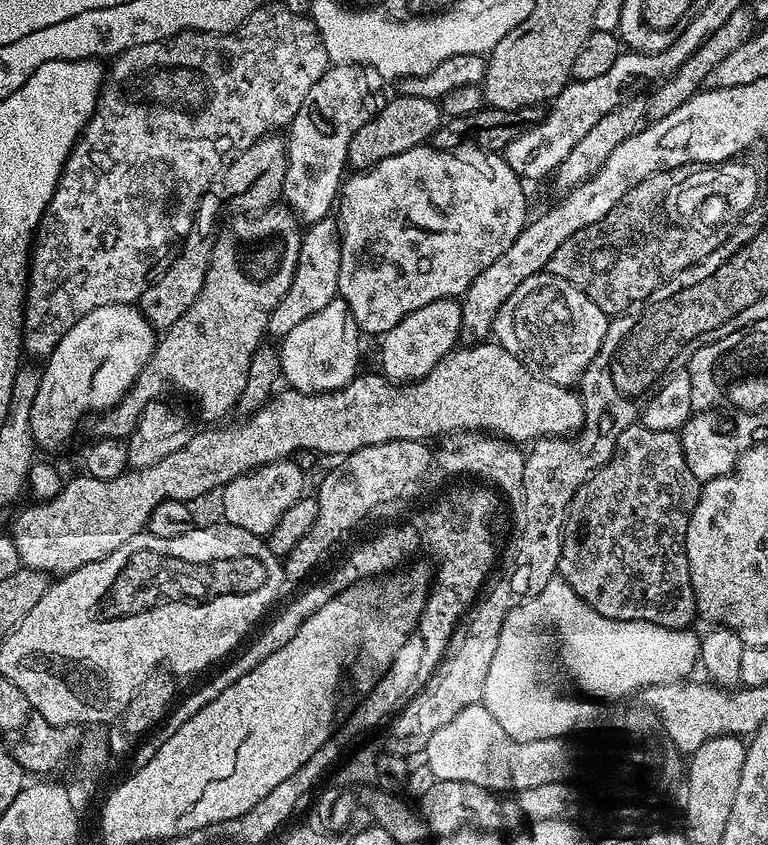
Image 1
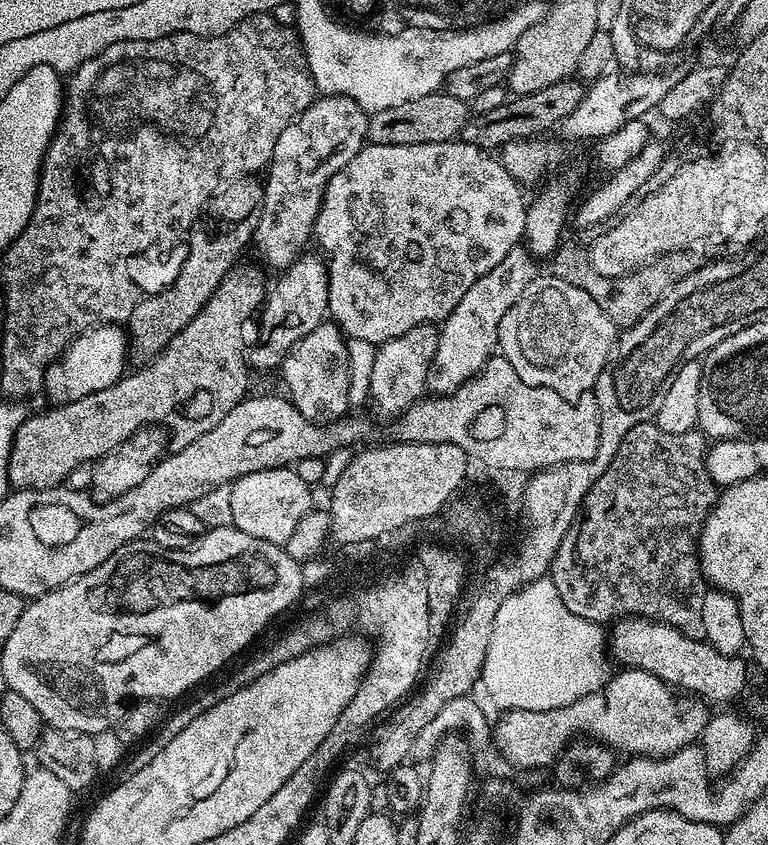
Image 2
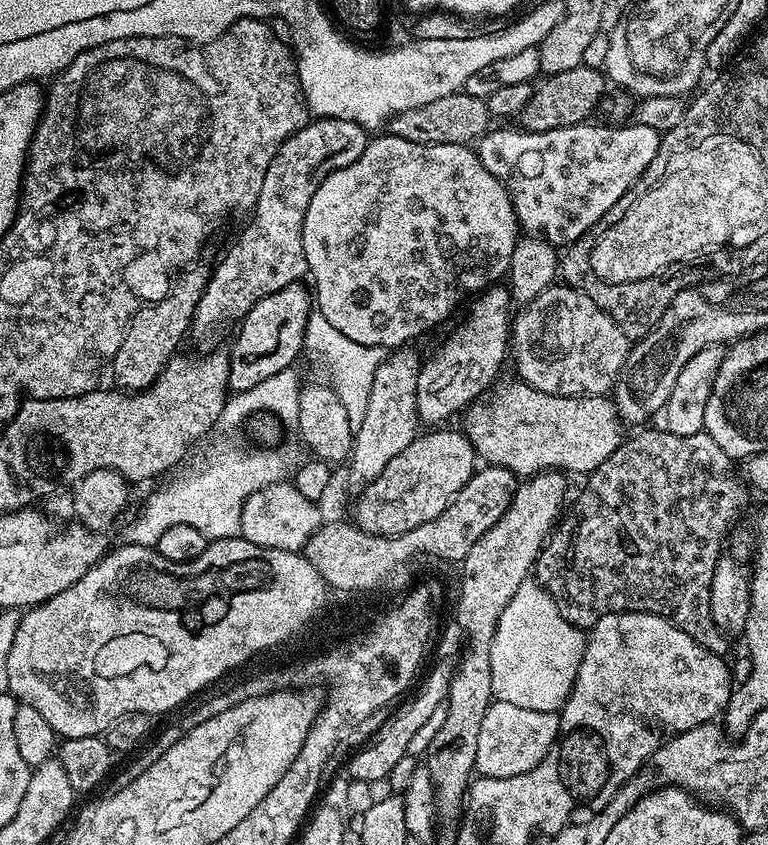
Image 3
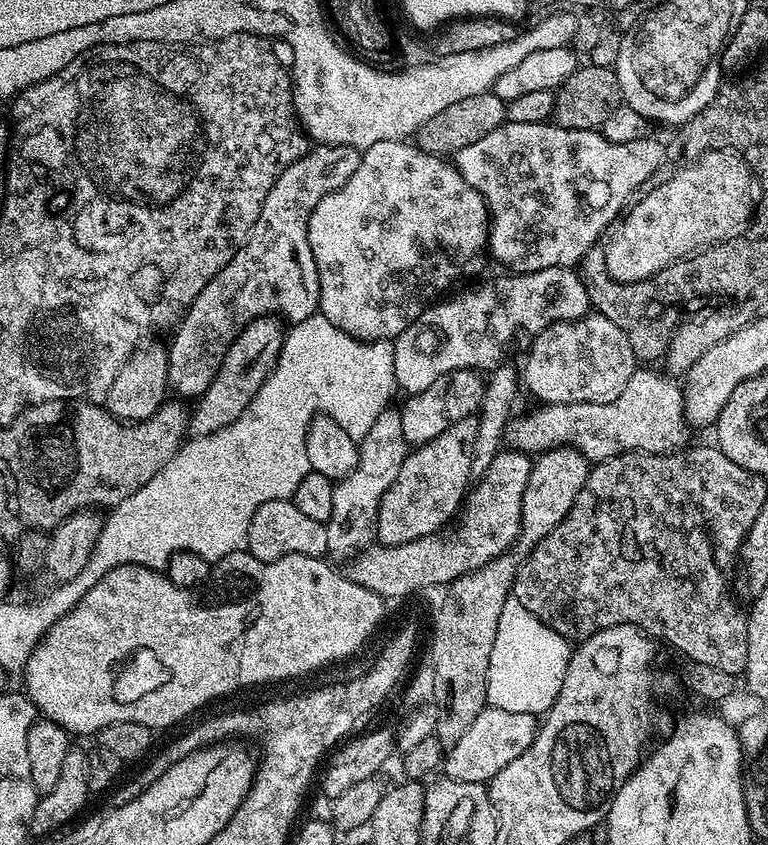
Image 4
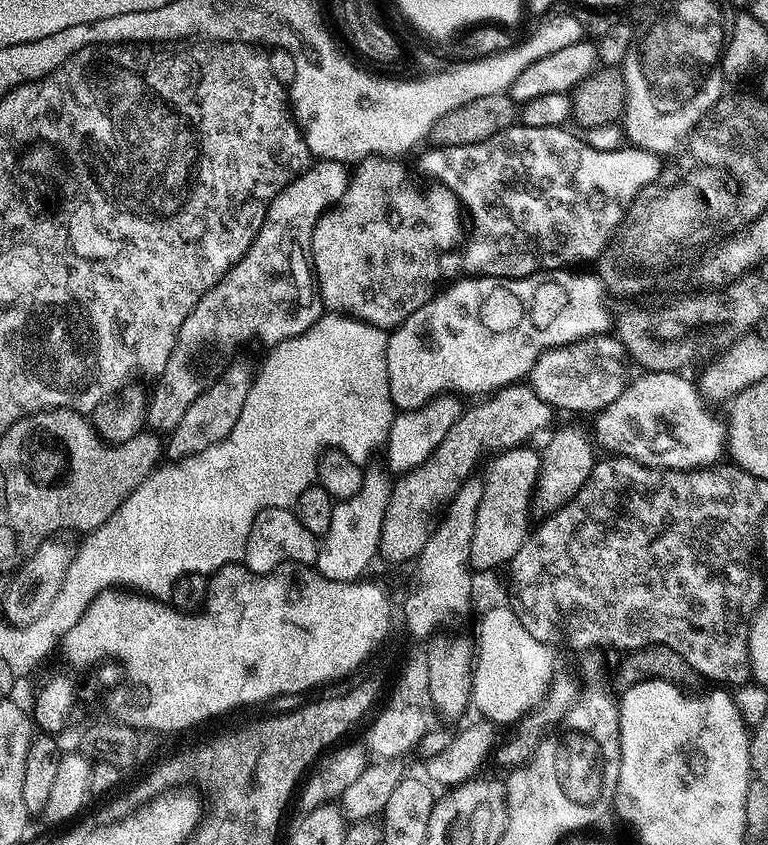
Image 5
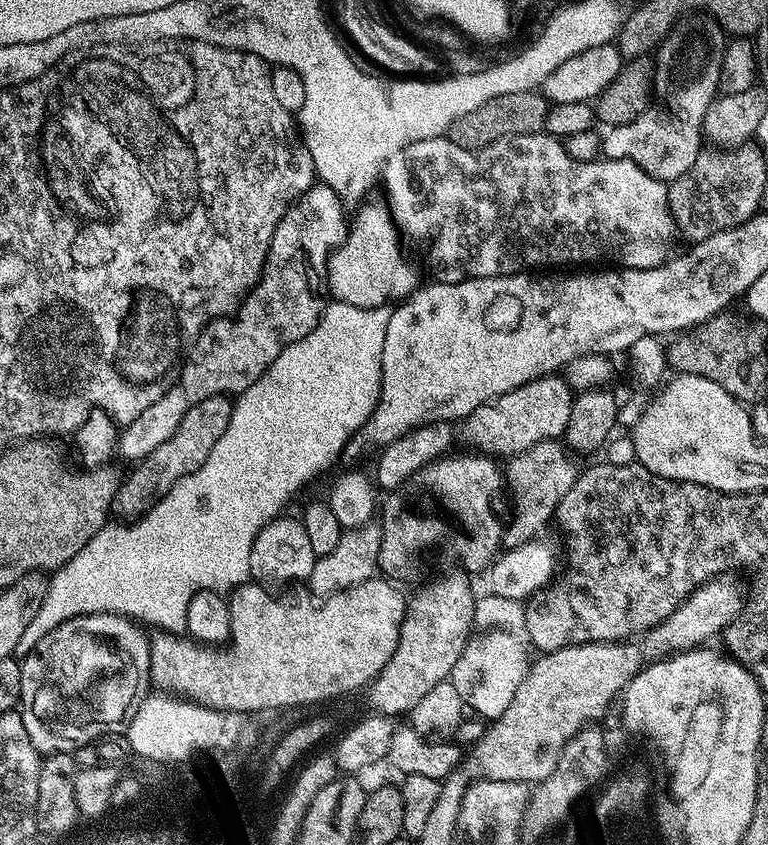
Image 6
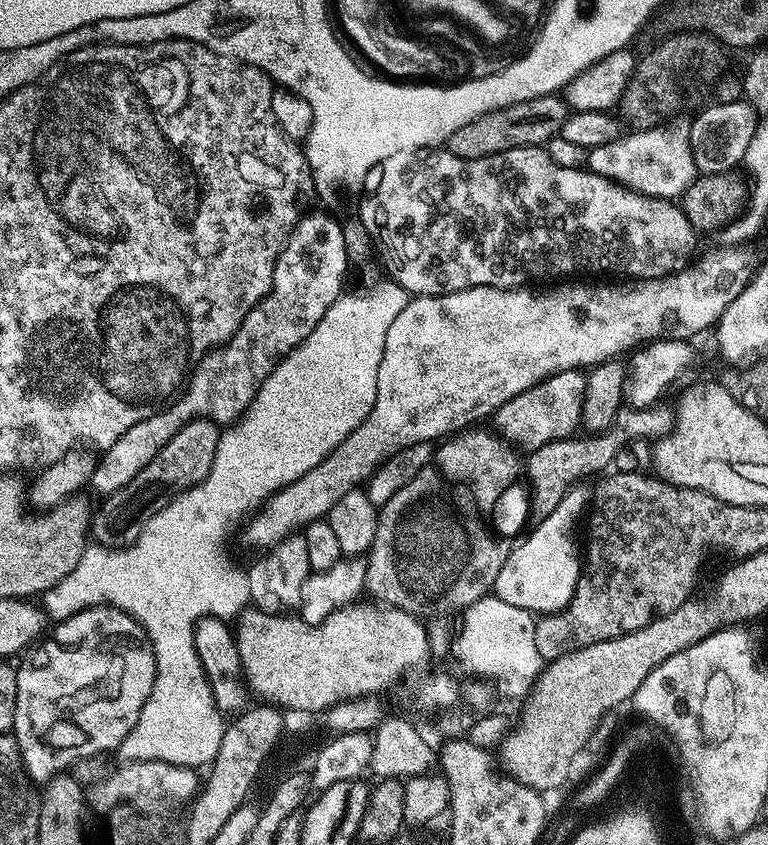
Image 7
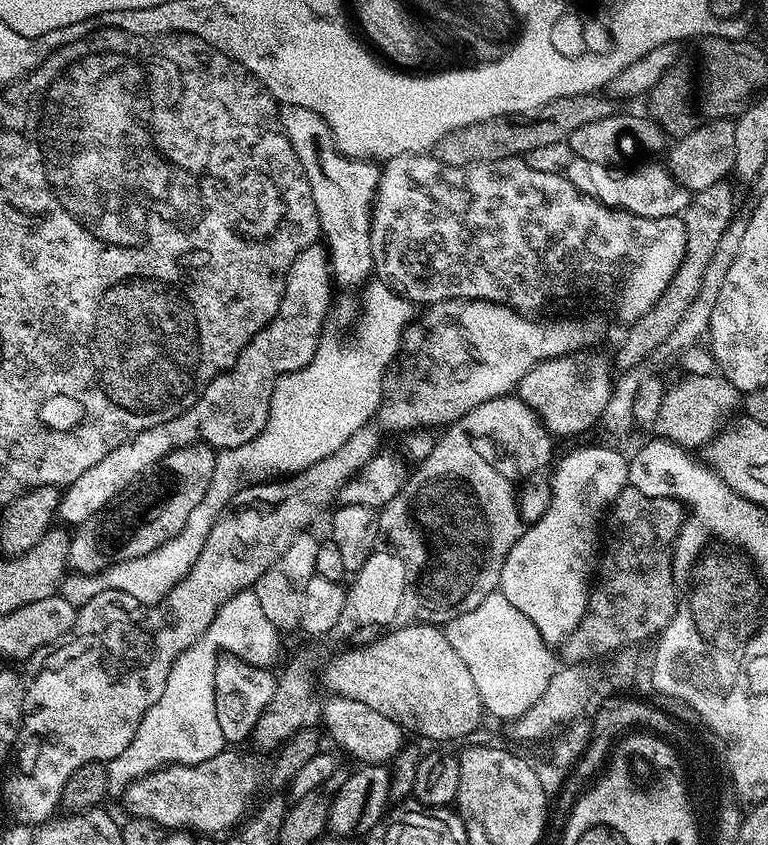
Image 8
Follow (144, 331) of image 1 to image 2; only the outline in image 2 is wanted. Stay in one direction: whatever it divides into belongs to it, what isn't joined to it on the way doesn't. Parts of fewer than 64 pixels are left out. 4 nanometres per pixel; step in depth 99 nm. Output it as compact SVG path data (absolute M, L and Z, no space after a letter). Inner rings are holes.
M99 323L95 326L85 327L84 331L80 333L79 336L76 337L75 340L72 341L71 344L68 345L67 348L64 349L59 360L54 361L52 365L46 370L46 374L44 375L44 386L42 389L43 395L48 395L53 405L58 404L69 404L70 402L74 402L78 398L82 398L86 394L94 394L98 390L106 390L106 386L114 386L114 382L118 382L120 377L125 375L126 367L124 368L124 363L127 365L130 360L130 341L126 335L125 329L118 324L106 324Z

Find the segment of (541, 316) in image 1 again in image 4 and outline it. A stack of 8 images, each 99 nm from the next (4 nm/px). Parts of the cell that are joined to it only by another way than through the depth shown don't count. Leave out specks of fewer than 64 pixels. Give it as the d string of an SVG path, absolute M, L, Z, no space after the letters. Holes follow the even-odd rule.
M601 314L581 316L579 320L562 320L549 328L535 333L532 353L528 356L524 368L522 364L522 384L537 396L537 401L545 404L573 404L574 402L614 402L622 390L626 390L626 382L638 370L638 361L627 341L626 334L608 317Z

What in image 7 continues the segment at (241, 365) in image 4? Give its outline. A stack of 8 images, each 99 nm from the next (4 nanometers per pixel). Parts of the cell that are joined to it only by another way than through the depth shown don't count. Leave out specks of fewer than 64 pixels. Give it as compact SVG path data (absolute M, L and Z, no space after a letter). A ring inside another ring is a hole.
M192 420L158 450L158 454L126 486L114 494L103 497L92 513L90 536L102 548L129 548L143 534L144 527L176 496L201 484L214 466L214 454L218 454L221 425L212 420Z

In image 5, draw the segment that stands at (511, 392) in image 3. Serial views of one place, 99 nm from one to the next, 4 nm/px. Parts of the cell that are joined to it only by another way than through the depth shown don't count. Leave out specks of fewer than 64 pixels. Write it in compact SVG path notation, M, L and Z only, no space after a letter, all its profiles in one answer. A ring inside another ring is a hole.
M647 372L640 377L629 379L628 384L595 417L594 436L601 449L609 448L612 454L629 456L631 460L642 462L651 468L707 468L715 465L716 460L726 452L726 424L707 408L705 397L699 387L687 380L687 375L678 372Z

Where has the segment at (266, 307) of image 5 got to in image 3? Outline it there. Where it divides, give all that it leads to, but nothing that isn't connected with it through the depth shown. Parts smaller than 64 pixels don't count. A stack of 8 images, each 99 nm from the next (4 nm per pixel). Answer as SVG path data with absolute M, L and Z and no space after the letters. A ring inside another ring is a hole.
M316 118L299 128L280 148L266 172L266 182L254 209L256 220L240 236L240 241L225 254L208 280L200 301L194 304L191 331L200 336L216 332L227 320L239 322L259 300L303 281L309 275L302 250L302 226L314 190L334 170L350 166L366 150L369 133L353 120Z

